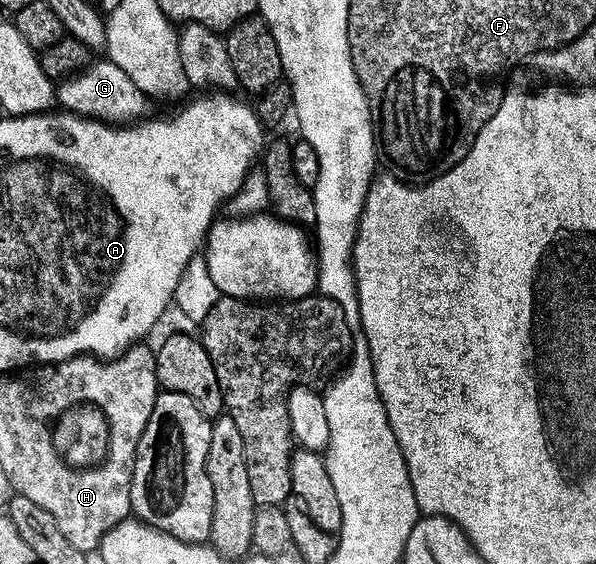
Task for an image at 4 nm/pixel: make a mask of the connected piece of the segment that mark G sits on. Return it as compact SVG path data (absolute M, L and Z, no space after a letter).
M99 58L88 63L86 67L68 74L64 78L67 80L63 84L61 82L58 84L58 102L73 113L106 121L112 125L142 120L148 114L149 96L141 89L137 89L133 81L129 81L129 73L125 73L125 69L113 65L113 61L109 58Z

